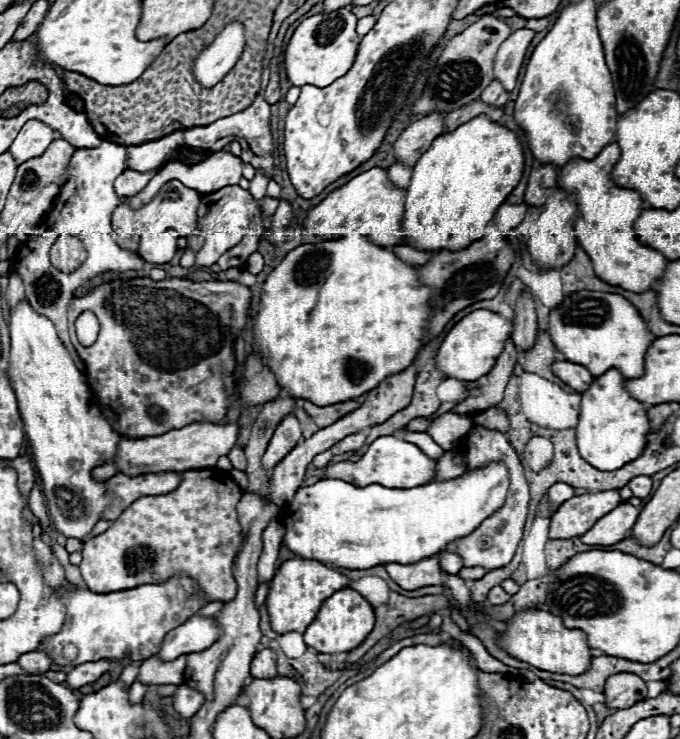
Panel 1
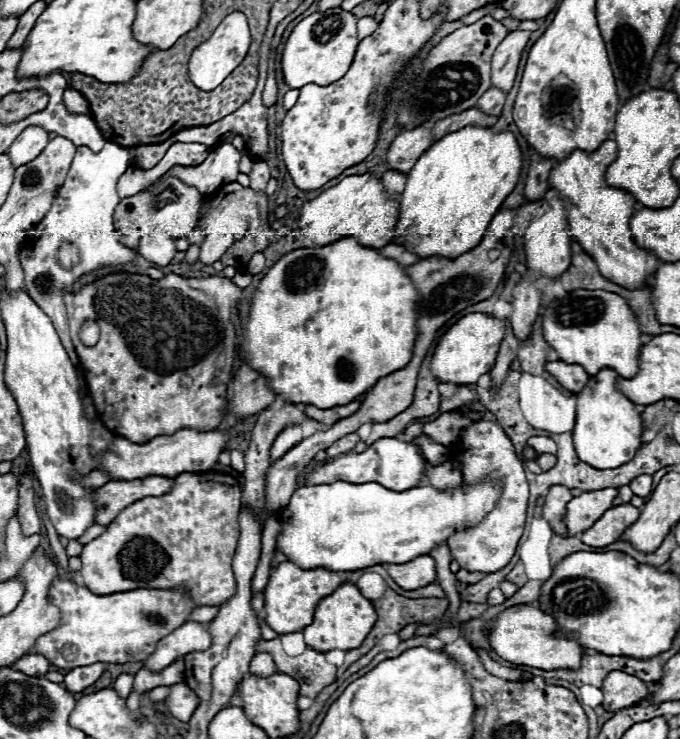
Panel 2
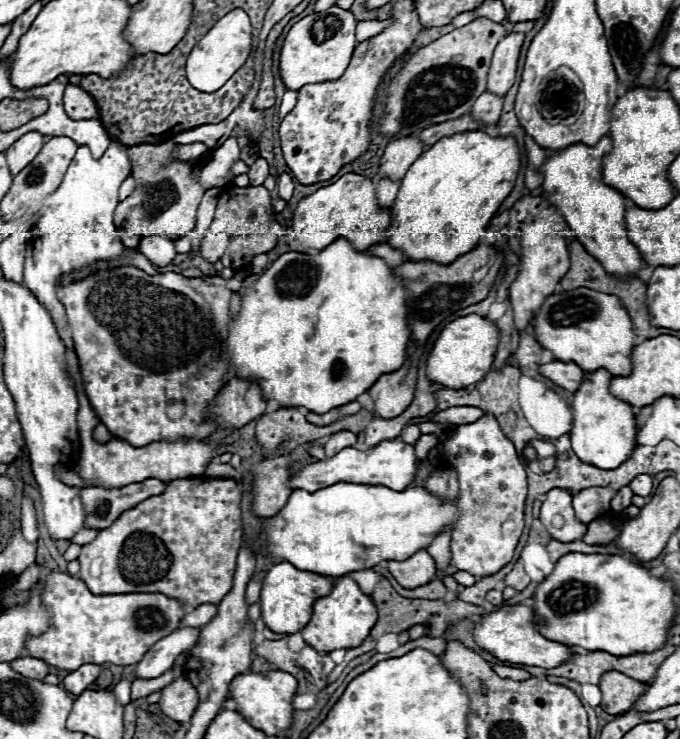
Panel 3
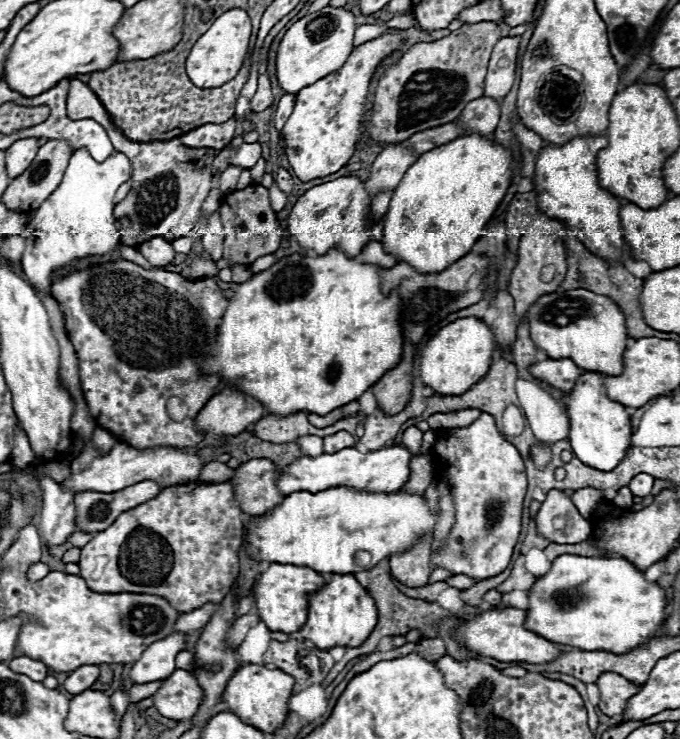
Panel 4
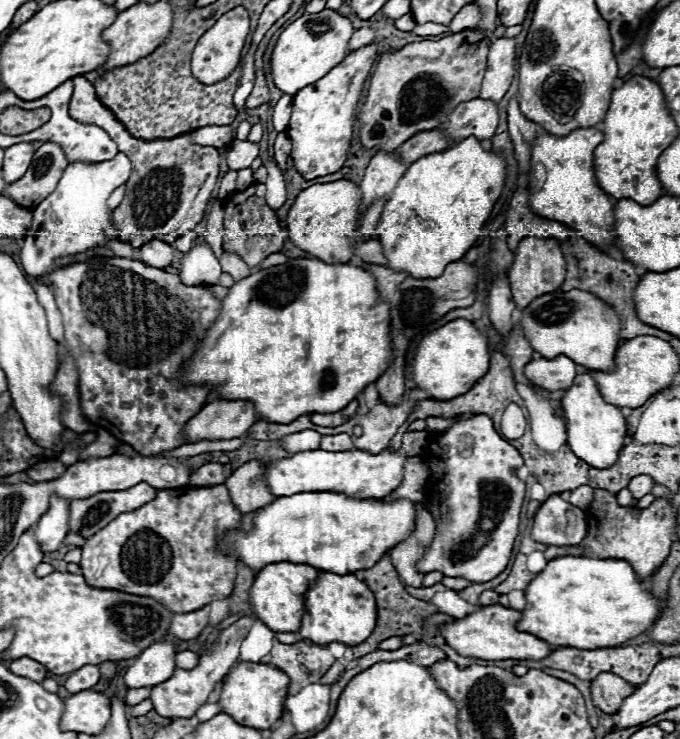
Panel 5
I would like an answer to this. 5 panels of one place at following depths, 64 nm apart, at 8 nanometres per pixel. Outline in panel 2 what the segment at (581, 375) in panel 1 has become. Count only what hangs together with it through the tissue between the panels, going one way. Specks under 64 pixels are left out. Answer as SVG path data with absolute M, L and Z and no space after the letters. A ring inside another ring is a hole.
M548 362L546 370L570 392L578 392L582 390L582 386L586 386L586 382L590 380L590 374L586 374L586 370L578 364L566 364L566 362Z

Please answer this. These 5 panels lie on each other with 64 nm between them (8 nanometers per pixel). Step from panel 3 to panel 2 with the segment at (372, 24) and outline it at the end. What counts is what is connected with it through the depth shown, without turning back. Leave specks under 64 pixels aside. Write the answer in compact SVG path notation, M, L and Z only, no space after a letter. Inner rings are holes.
M366 16L366 18L360 18L358 20L358 38L366 38L370 36L374 30L378 28L378 22L372 18L372 16Z

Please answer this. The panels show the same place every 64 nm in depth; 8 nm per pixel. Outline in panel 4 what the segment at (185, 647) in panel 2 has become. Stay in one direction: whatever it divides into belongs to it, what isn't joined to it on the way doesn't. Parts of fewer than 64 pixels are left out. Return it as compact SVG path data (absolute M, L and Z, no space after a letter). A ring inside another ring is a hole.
M174 632L168 638L150 644L130 672L132 684L146 684L146 682L168 678L174 672L174 658L178 652L184 650L188 636L190 634Z

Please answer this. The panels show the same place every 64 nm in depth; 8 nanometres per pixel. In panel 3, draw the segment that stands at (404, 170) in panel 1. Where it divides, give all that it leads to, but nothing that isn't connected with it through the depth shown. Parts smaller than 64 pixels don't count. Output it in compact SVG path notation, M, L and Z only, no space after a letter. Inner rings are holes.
M382 178L376 186L376 192L378 192L378 202L382 208L390 208L396 194L400 190L400 180L390 180L390 178Z

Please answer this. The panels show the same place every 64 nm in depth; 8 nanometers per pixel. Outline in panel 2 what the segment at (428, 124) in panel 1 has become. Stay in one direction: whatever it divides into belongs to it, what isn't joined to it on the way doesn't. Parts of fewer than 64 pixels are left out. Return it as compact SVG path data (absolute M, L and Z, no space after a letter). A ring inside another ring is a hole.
M424 122L422 126L404 130L400 136L396 136L396 140L390 144L388 150L388 168L408 172L420 158L420 154L426 152L434 142L434 134L430 134L432 128L434 122Z

